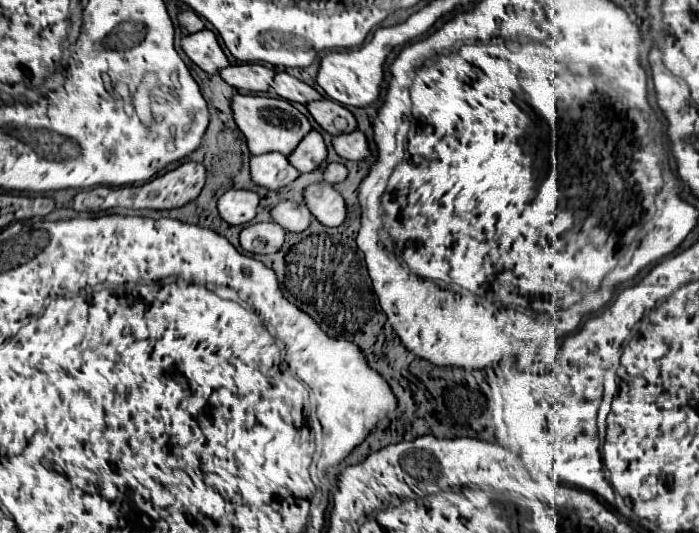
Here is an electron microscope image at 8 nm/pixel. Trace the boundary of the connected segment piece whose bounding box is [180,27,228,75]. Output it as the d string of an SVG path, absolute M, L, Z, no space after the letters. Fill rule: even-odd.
M206 27L198 33L184 35L180 45L190 57L190 61L196 63L208 75L218 75L218 71L228 65L228 59L216 41L216 35Z

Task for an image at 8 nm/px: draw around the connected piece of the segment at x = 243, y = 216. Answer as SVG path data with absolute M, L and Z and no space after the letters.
M230 189L218 199L216 207L228 225L244 225L256 217L258 195L246 189Z

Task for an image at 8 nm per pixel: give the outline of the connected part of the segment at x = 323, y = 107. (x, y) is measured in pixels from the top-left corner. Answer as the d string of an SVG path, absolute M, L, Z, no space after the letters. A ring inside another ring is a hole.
M320 99L320 101L312 101L306 105L308 113L314 117L314 121L328 131L330 135L340 135L340 133L350 133L356 129L356 119L354 115L342 107L336 101L330 99Z

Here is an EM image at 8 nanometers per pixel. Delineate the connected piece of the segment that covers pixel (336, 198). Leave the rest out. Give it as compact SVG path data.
M324 181L312 183L302 193L304 203L310 207L310 215L326 227L338 227L346 219L346 205L342 195Z

